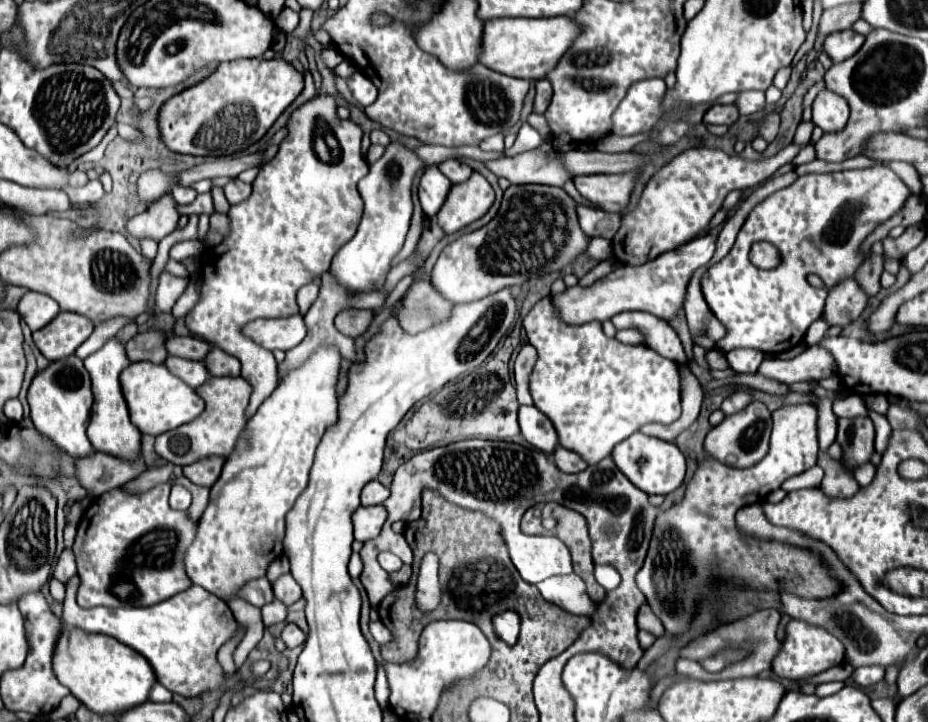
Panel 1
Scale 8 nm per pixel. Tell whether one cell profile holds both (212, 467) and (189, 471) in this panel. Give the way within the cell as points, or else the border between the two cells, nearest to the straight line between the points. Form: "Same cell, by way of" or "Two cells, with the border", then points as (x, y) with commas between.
Same cell, by way of (200, 467)

